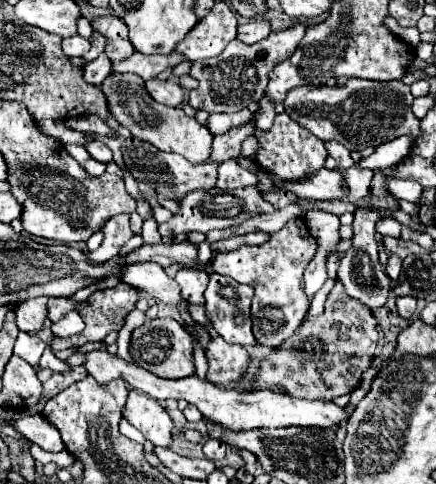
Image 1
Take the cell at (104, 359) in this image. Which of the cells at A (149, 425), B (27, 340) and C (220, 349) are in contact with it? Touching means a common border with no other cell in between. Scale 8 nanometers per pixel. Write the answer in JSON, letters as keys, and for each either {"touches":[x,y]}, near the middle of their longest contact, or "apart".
{"A":{"touches":[147,394]},"B":"apart","C":{"touches":[219,384]}}

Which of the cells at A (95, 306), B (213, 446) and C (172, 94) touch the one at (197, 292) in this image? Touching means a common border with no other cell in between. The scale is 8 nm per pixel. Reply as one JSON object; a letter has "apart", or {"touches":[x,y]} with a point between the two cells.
{"A":"apart","B":"apart","C":"apart"}

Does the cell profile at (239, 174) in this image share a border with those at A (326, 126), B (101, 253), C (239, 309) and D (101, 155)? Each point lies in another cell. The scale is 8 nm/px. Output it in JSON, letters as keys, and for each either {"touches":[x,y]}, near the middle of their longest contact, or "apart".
{"A":"apart","B":"apart","C":"apart","D":"apart"}

